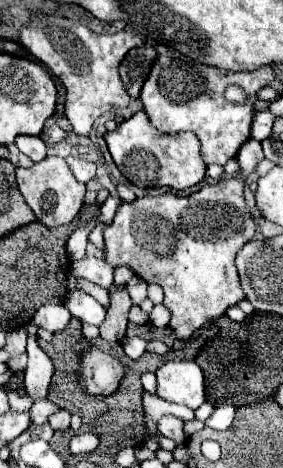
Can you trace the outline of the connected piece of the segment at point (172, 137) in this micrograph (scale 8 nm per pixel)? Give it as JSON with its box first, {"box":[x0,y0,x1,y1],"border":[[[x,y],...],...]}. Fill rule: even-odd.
{"box":[103,112,205,190],"border":[[[137,112],[123,120],[113,132],[105,132],[103,138],[121,174],[139,188],[171,186],[175,190],[185,190],[205,178],[205,162],[199,152],[199,138],[193,132],[163,134],[151,126],[145,112]]]}

